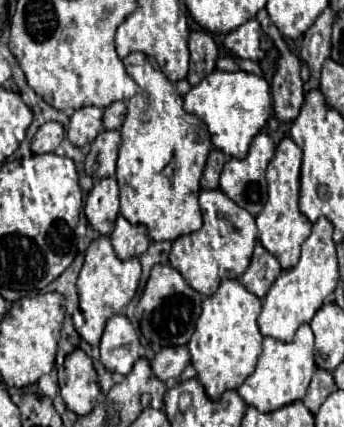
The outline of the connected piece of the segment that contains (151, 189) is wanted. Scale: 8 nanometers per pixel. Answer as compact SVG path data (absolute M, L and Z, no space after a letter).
M141 52L129 54L125 60L127 74L139 86L139 92L127 100L127 116L121 128L121 146L117 158L117 182L121 196L121 214L131 224L143 224L147 234L155 242L173 242L179 236L197 232L203 224L197 196L179 200L173 194L173 184L163 176L163 168L173 158L173 148L177 142L185 140L189 132L201 126L201 132L207 132L205 124L183 110L183 98L177 94L175 84L165 78L155 58L149 58Z

